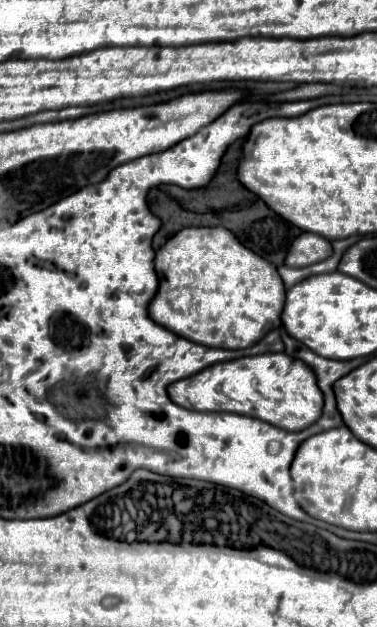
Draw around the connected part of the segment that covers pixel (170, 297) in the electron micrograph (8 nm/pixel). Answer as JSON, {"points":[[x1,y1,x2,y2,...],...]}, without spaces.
{"points":[[189,227,179,231,157,251,155,271,159,277,159,291,149,305,149,315,155,323,185,339,207,347,247,349,281,327,285,285,275,265,243,247,225,227]]}

